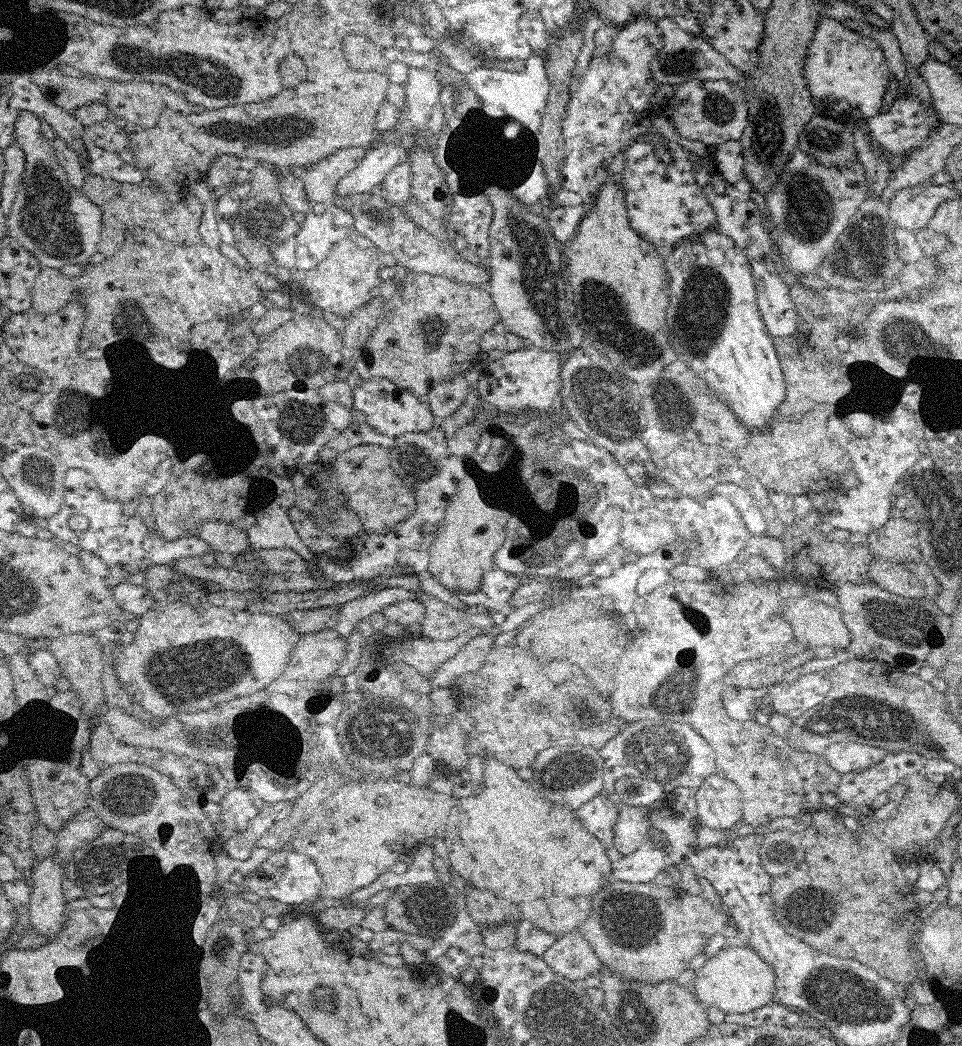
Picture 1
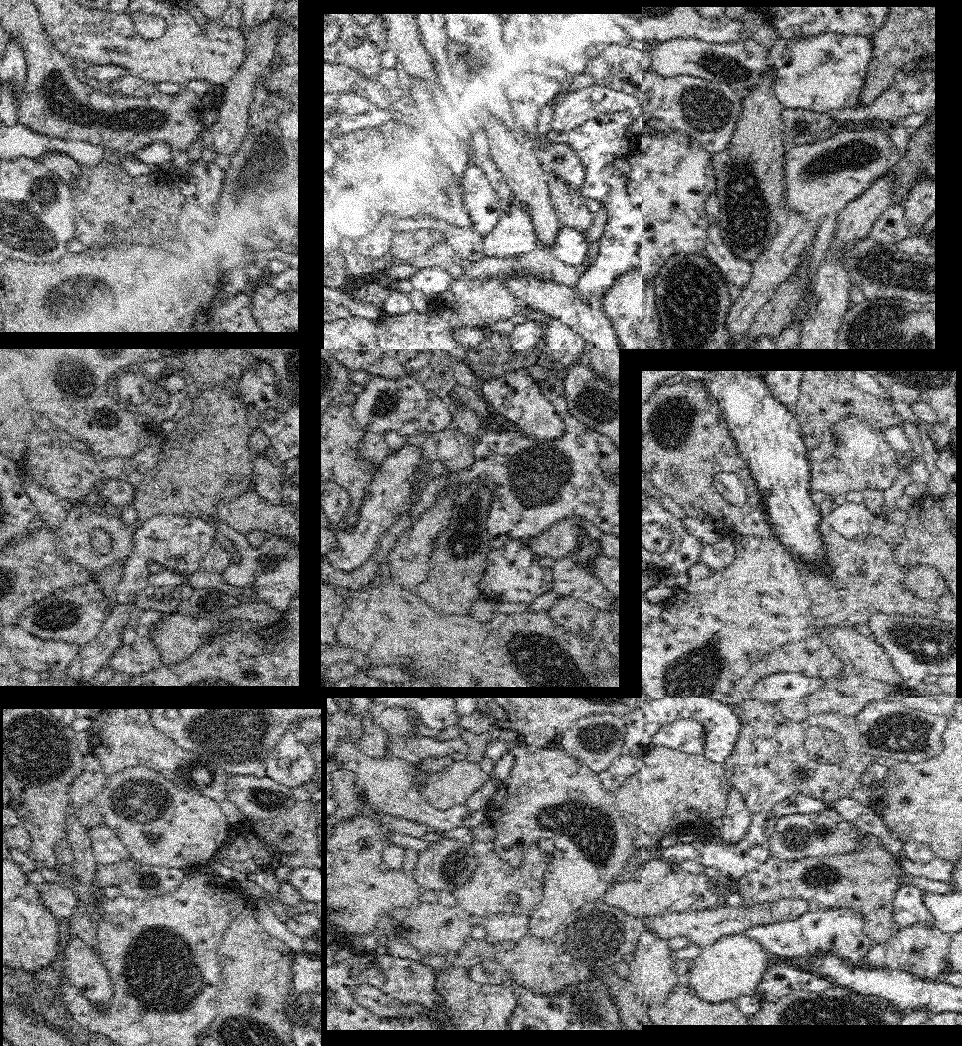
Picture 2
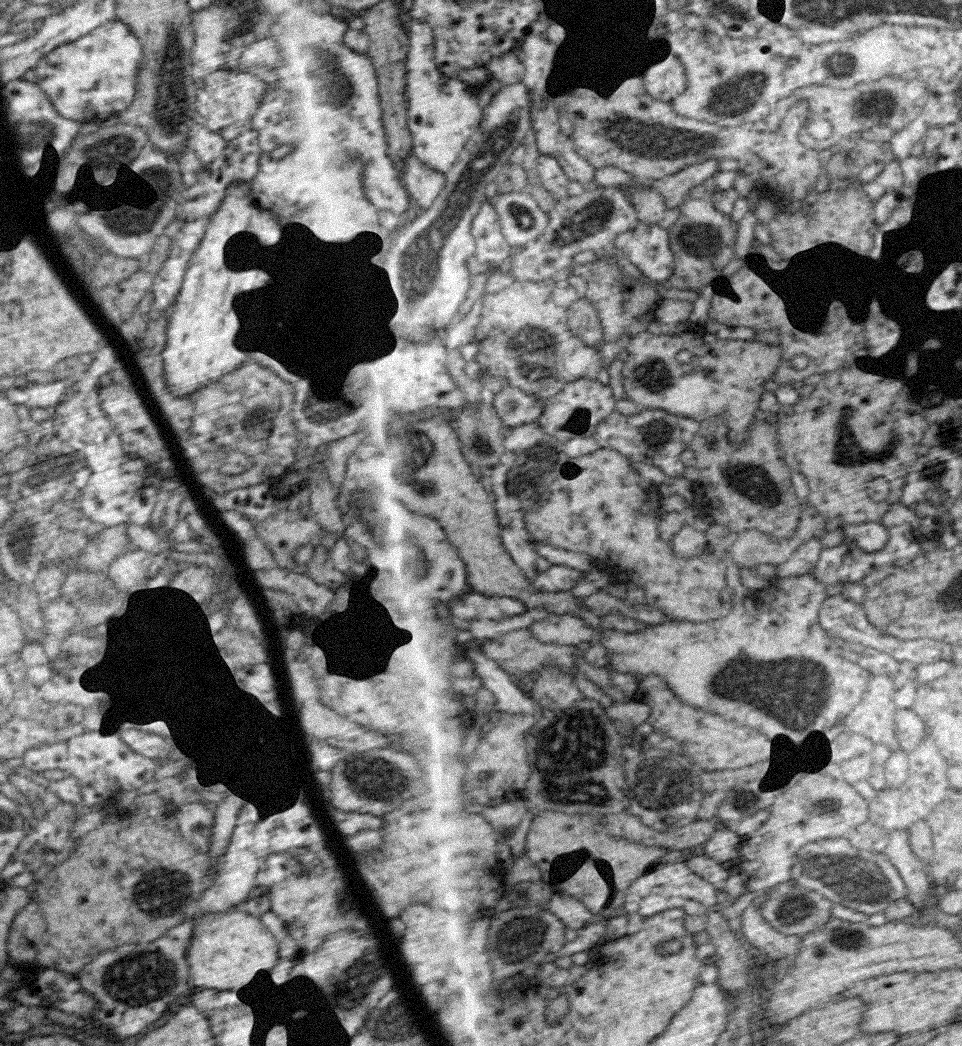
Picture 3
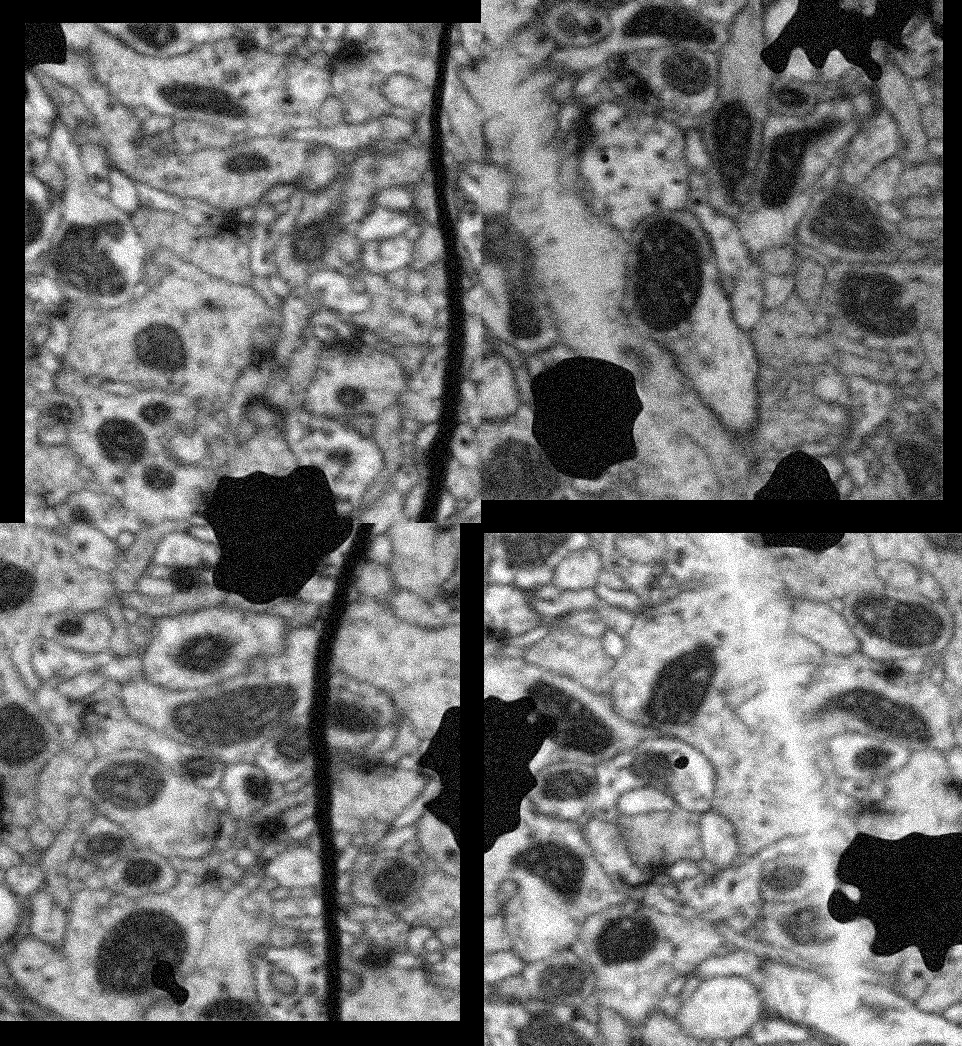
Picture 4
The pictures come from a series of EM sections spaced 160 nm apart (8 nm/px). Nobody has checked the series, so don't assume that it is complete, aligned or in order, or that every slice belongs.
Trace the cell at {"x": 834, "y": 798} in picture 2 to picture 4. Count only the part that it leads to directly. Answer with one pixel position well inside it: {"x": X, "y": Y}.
{"x": 681, "y": 658}

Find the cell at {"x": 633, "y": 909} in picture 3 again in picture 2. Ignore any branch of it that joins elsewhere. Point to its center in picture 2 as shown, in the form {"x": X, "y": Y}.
{"x": 315, "y": 888}

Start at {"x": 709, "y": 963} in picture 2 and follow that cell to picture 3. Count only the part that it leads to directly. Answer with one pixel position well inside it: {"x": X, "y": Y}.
{"x": 232, "y": 952}

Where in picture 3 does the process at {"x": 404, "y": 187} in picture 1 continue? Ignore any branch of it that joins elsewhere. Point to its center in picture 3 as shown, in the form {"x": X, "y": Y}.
{"x": 552, "y": 181}

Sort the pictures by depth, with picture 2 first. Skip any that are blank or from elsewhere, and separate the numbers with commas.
2, 4, 1, 3

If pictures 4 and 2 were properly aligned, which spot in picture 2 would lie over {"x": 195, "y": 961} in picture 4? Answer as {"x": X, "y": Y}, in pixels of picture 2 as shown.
{"x": 210, "y": 977}

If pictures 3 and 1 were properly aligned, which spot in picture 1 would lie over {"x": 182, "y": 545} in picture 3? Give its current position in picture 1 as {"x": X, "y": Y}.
{"x": 797, "y": 565}

